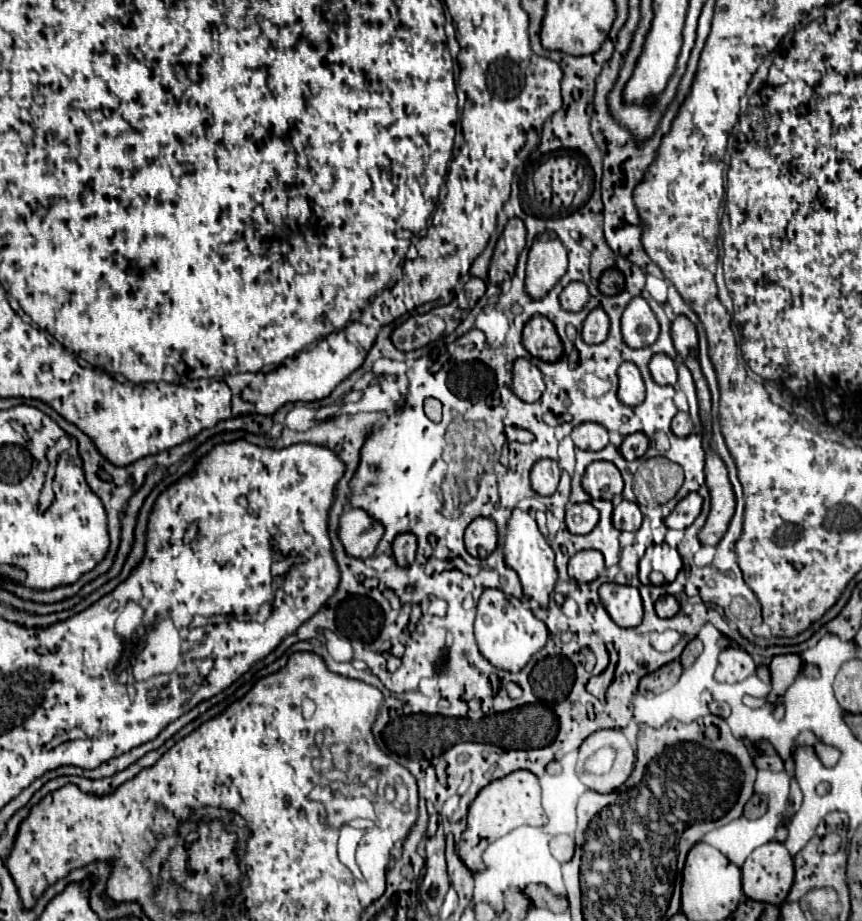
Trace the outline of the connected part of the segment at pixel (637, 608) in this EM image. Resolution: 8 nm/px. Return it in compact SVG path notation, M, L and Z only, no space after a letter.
M603 583L599 587L599 597L605 611L619 627L637 627L641 623L643 609L637 587Z

